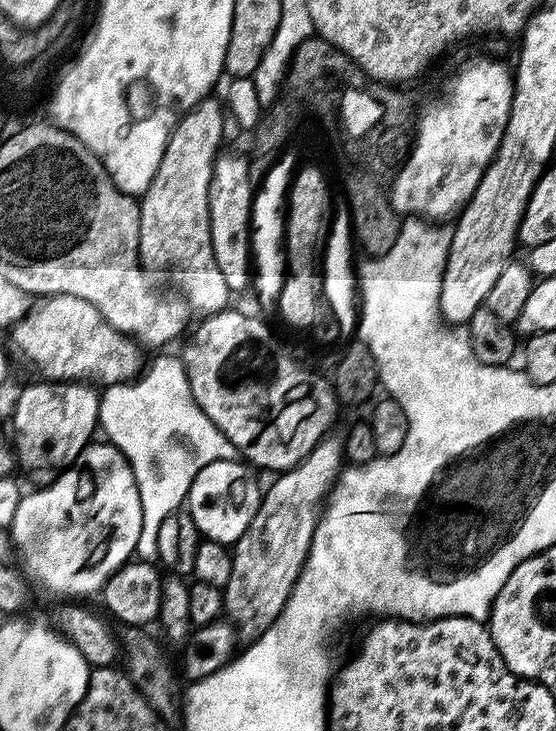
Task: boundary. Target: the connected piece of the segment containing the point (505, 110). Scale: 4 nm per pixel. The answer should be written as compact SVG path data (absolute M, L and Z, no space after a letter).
M482 58L464 67L450 82L448 92L440 98L430 101L420 110L414 133L414 148L410 148L407 157L393 177L390 201L393 209L402 216L419 215L438 220L452 214L457 215L467 207L484 177L484 171L495 158L500 140L508 122L510 108L515 92L515 77L500 62Z

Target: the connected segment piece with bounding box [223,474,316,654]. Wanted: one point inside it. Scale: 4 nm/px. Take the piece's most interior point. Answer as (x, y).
(268, 553)

